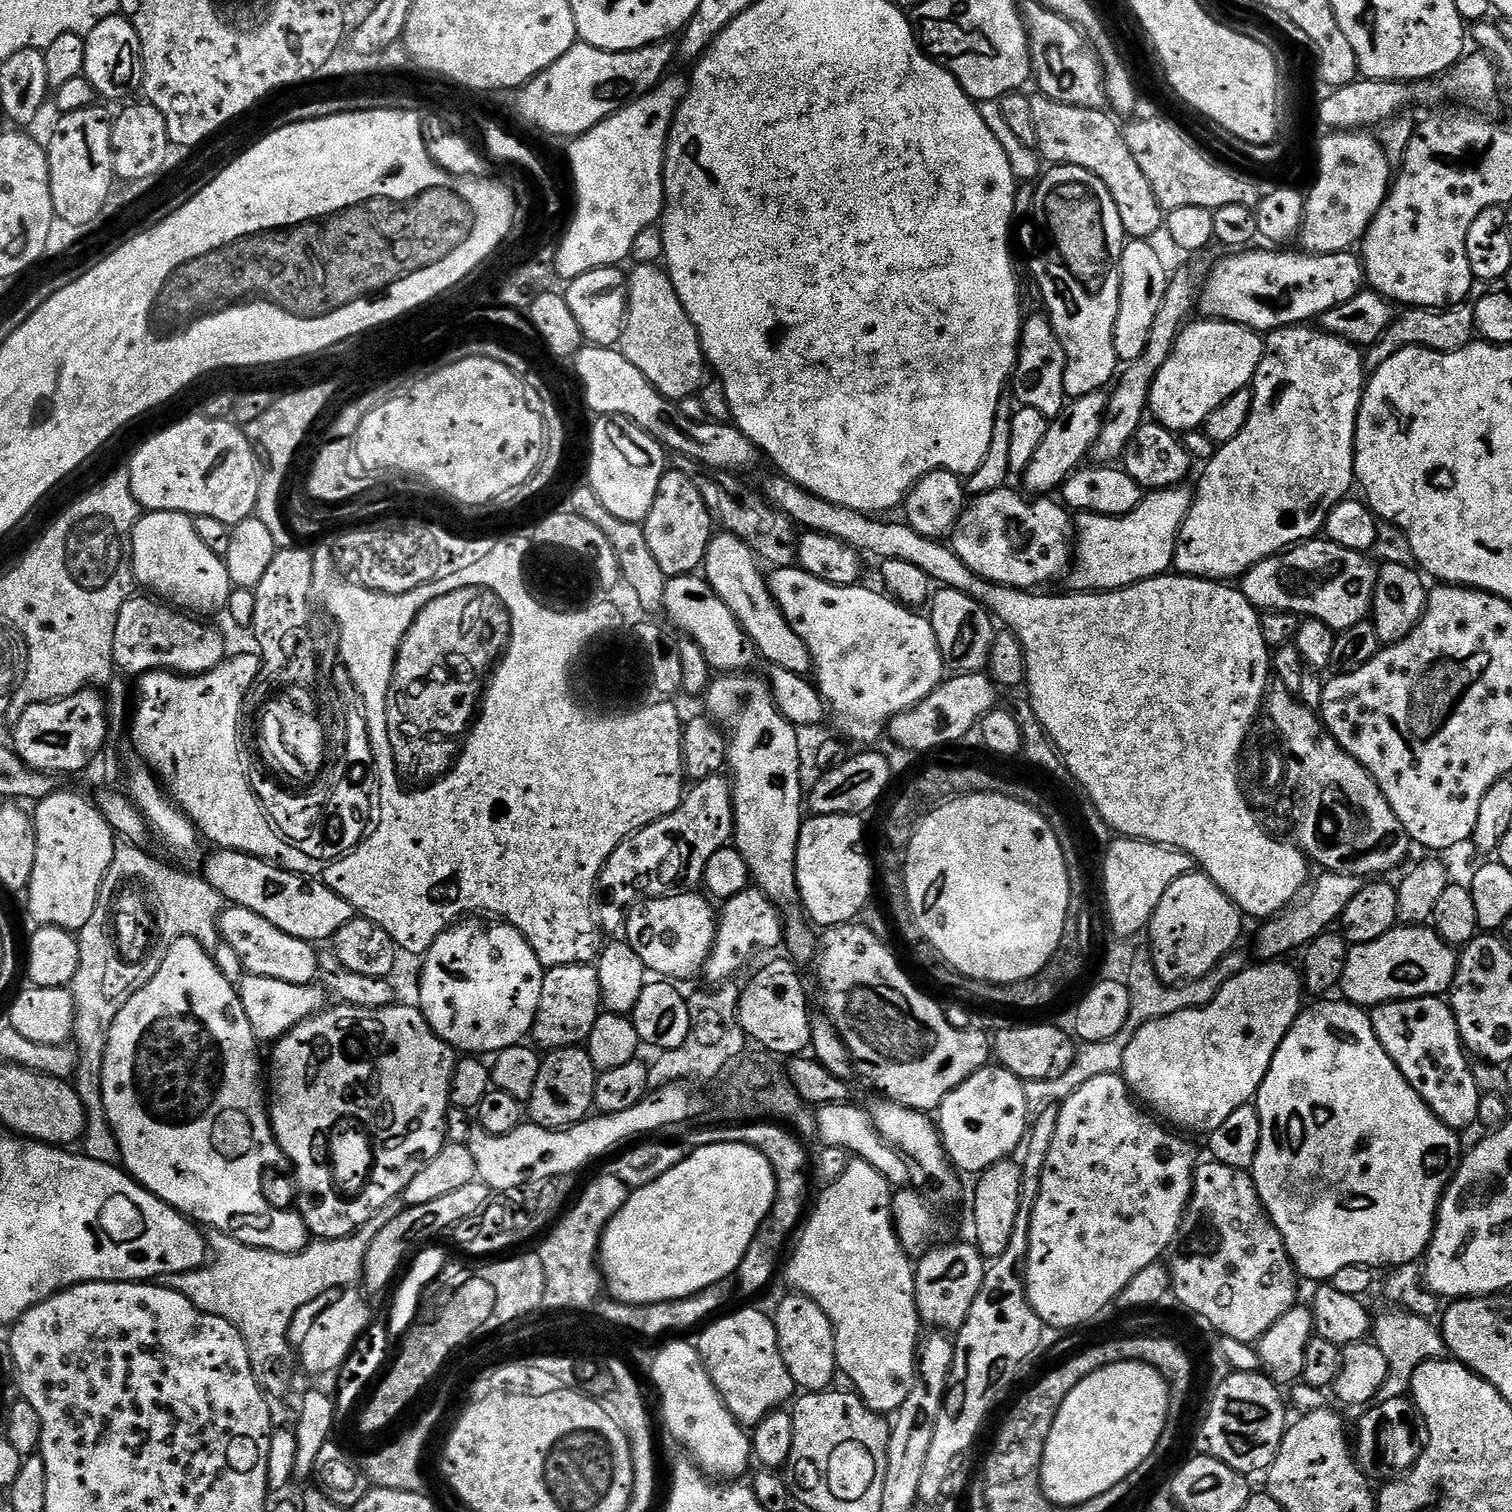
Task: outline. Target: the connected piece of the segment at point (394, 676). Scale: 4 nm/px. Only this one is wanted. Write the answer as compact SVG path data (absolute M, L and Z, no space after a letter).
M473 586L471 588L455 588L453 592L445 592L432 598L432 601L421 610L416 616L416 621L408 628L408 633L404 636L404 641L399 641L394 663L390 668L390 683L388 684L388 737L390 738L390 750L394 754L396 763L396 773L401 781L408 786L423 786L431 784L434 780L439 780L445 776L453 764L456 763L457 756L460 755L461 747L478 715L480 701L484 695L484 689L508 646L508 639L512 636L512 619L498 594L494 594L491 588L481 588Z

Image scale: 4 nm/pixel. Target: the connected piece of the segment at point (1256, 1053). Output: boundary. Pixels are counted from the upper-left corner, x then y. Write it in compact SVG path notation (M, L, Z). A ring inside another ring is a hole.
M1288 962L1253 963L1253 968L1237 971L1229 978L1205 1008L1182 1010L1143 1024L1134 1038L1130 1038L1130 1046L1126 1046L1120 1067L1129 1093L1137 1101L1145 1100L1152 1104L1151 1111L1161 1121L1177 1124L1172 1125L1177 1129L1189 1128L1192 1132L1203 1134L1218 1130L1218 1126L1222 1126L1222 1122L1226 1122L1238 1106L1249 1103L1255 1097L1270 1070L1270 1062L1278 1046L1301 1014L1300 1003L1306 997L1302 972L1297 965L1295 968L1284 963Z

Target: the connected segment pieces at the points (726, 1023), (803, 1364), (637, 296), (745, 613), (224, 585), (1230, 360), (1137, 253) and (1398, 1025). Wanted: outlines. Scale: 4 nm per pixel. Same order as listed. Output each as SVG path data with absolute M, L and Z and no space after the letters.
M724 982L713 992L691 993L688 1001L690 1010L690 1034L686 1042L669 1052L659 1053L660 1061L648 1069L648 1087L655 1090L668 1084L692 1082L688 1080L712 1080L731 1060L739 1061L744 1052L746 1037L738 1022L738 1002L741 985L736 982Z
M788 1294L774 1311L776 1333L778 1334L778 1350L782 1354L782 1362L796 1383L797 1389L805 1393L823 1392L833 1387L832 1379L838 1376L836 1366L836 1343L834 1342L834 1326L830 1318L808 1296Z
M636 264L633 267L628 281L628 315L624 318L624 334L620 338L619 351L624 353L624 357L663 394L668 400L679 402L688 396L696 396L703 389L706 383L704 368L706 372L706 361L704 351L700 348L700 339L696 333L696 327L690 322L682 302L672 285L667 271L663 267L655 264Z
M727 530L721 533L721 536L720 533L713 535L712 541L708 543L708 553L704 556L702 572L708 584L716 591L718 598L722 598L726 606L730 606L734 618L738 618L740 626L754 642L757 653L763 659L765 656L772 668L808 676L814 668L810 650L802 642L802 638L798 638L798 634L776 605L772 591L768 589L765 573L760 573L761 565L756 553L741 536L735 536Z
M145 511L132 531L132 575L139 587L153 588L161 601L177 609L192 614L223 613L234 587L228 567L198 538L192 521L193 517L180 512Z
M1200 318L1197 321L1197 324L1189 323L1181 331L1175 346L1172 347L1170 358L1166 358L1166 362L1158 370L1152 389L1148 392L1151 419L1177 434L1197 431L1206 422L1206 418L1210 418L1210 414L1218 410L1222 402L1226 402L1226 398L1249 387L1266 351L1265 337L1252 328L1229 320Z
M1129 239L1122 250L1120 259L1120 297L1118 298L1118 318L1114 322L1114 350L1117 361L1125 365L1136 363L1150 342L1150 329L1154 317L1166 298L1170 268L1164 265L1158 249L1148 240Z
M1439 996L1391 1000L1389 1004L1375 1005L1370 1015L1378 1042L1386 1054L1390 1054L1406 1082L1410 1082L1412 1089L1447 1128L1461 1130L1477 1123L1482 1093L1475 1085L1472 1064L1460 1039L1456 1012L1448 1009L1444 1002Z

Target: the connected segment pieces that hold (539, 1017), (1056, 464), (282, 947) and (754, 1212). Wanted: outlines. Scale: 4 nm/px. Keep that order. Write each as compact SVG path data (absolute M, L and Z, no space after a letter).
M595 963L549 968L544 973L542 998L538 998L536 1020L532 1023L530 1036L544 1050L574 1048L587 1041L590 1030L594 1030L594 1022L598 1022L601 1015L600 983Z
M1098 391L1075 397L1071 402L1065 403L1060 415L1049 423L1046 438L1042 438L1034 458L1030 458L1030 466L1026 466L1022 474L1025 493L1036 498L1047 497L1055 488L1057 491L1064 481L1087 461L1084 459L1089 459L1104 425L1104 417L1108 414L1108 402L1109 397L1103 391Z
M225 907L218 921L221 941L228 943L238 954L245 973L266 978L278 978L278 982L291 984L310 984L317 979L320 967L317 960L317 949L309 941L299 940L274 926L274 922L266 922L262 914L254 914L254 910Z
M711 1144L695 1148L694 1151L674 1170L666 1170L662 1178L650 1182L646 1186L629 1191L626 1206L614 1214L614 1218L606 1226L606 1230L600 1239L600 1254L598 1257L598 1267L603 1275L606 1291L613 1301L625 1304L642 1304L654 1306L658 1302L670 1302L671 1300L681 1300L687 1296L698 1294L718 1282L735 1277L738 1266L742 1258L746 1258L746 1250L750 1250L750 1242L754 1242L754 1234L758 1226L768 1217L770 1206L776 1197L776 1175L772 1169L770 1158L762 1150L758 1150L749 1144Z

